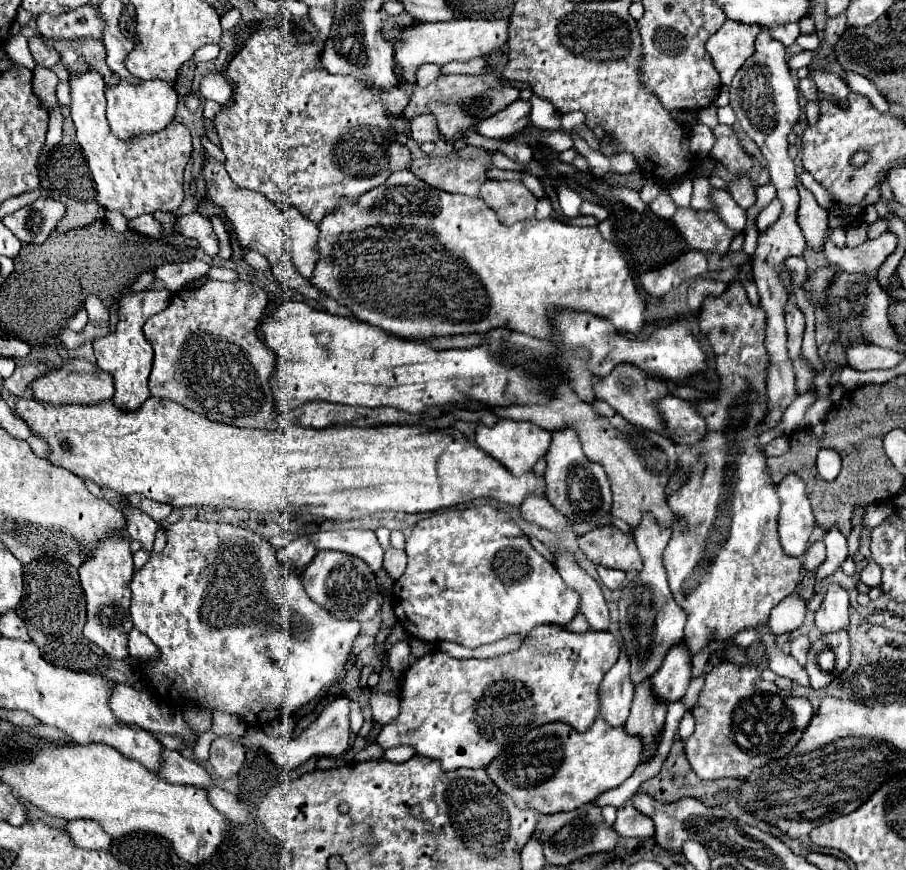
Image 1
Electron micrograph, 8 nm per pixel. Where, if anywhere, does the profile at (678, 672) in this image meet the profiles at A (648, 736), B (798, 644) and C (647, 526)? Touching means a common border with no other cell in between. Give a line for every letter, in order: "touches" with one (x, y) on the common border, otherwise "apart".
A: touches (654, 695)
B: apart
C: touches (664, 658)

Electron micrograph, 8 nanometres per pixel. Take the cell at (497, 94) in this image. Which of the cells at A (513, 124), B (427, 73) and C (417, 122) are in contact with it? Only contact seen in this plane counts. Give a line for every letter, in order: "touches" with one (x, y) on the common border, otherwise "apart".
A: touches (497, 112)
B: touches (429, 84)
C: touches (435, 119)

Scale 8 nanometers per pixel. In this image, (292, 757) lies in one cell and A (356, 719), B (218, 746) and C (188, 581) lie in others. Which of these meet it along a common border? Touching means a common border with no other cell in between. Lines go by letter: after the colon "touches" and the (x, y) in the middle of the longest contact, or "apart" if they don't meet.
A: touches (349, 719)
B: touches (242, 744)
C: touches (256, 727)

